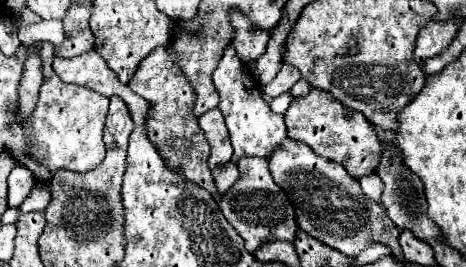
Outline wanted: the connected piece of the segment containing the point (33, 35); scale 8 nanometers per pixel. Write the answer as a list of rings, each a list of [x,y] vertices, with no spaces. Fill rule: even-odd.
[[[43,20],[33,26],[21,26],[19,40],[21,40],[21,44],[41,42],[41,40],[59,44],[59,40],[63,40],[63,24],[59,20]]]

